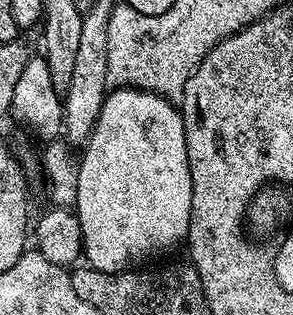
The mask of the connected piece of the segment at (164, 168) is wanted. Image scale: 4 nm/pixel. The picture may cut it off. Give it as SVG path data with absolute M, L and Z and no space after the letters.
M117 87L106 92L105 102L101 104L101 110L97 121L93 124L93 130L89 133L89 140L84 142L85 154L79 157L77 168L77 202L75 212L77 222L81 228L81 251L88 268L107 271L108 273L123 273L140 266L148 257L156 253L165 253L173 249L177 244L184 242L189 236L189 224L191 223L191 171L187 163L187 143L185 142L185 128L181 118L180 108L170 98L161 97L157 93L148 93L145 89L131 89Z

